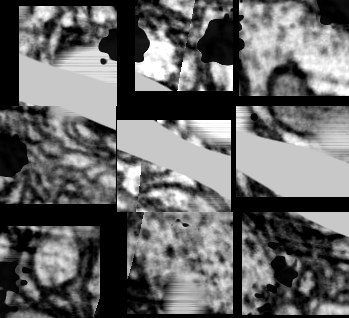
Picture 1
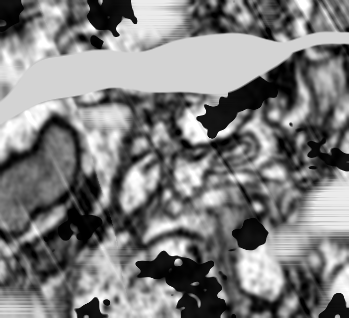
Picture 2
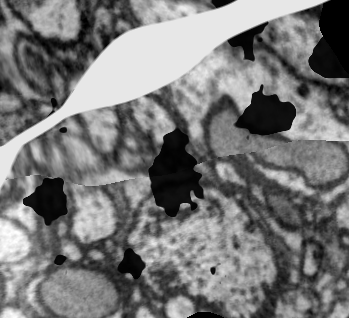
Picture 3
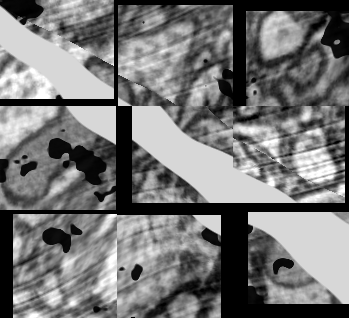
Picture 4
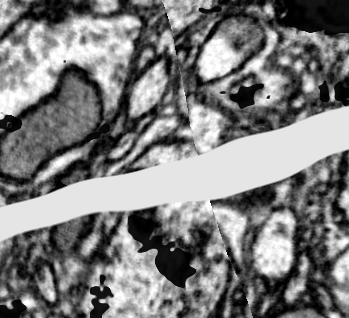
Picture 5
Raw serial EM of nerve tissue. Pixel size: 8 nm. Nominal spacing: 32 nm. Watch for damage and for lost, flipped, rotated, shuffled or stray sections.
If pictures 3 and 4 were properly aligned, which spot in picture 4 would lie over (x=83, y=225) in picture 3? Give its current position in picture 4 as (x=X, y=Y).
(x=324, y=165)

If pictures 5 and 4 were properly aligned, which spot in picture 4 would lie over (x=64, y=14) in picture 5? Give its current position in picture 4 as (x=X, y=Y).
(x=108, y=33)

